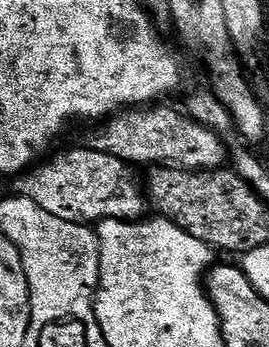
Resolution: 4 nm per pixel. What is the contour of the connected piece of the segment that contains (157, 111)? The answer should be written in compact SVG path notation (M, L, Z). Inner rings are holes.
M145 105L140 109L126 109L110 118L108 122L104 124L105 127L101 132L98 133L94 139L91 139L91 146L96 151L102 151L103 153L111 153L111 157L119 157L125 163L130 165L138 165L137 163L149 163L148 165L168 165L170 167L180 167L183 171L212 171L215 172L218 169L224 168L227 163L227 155L225 159L225 143L218 132L210 130L209 127L204 127L201 123L196 123L184 110L176 111L173 107L165 107L169 105Z

